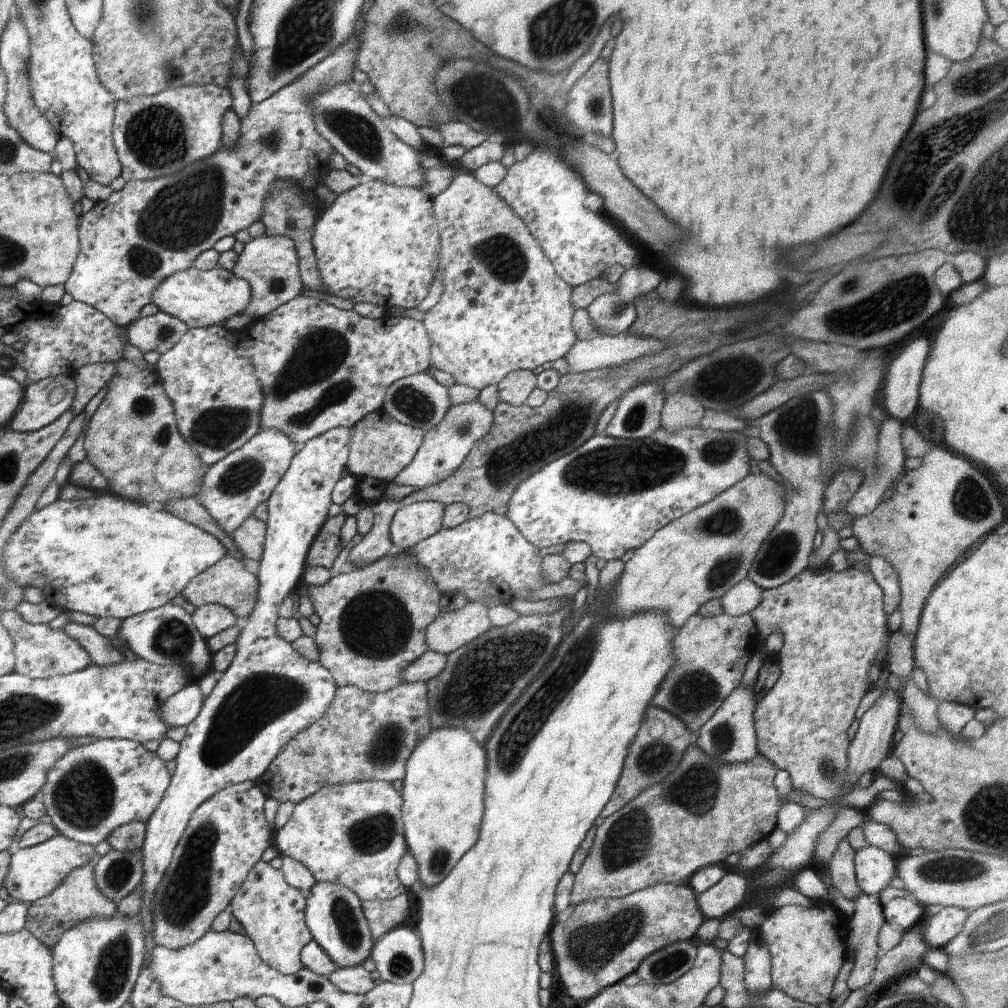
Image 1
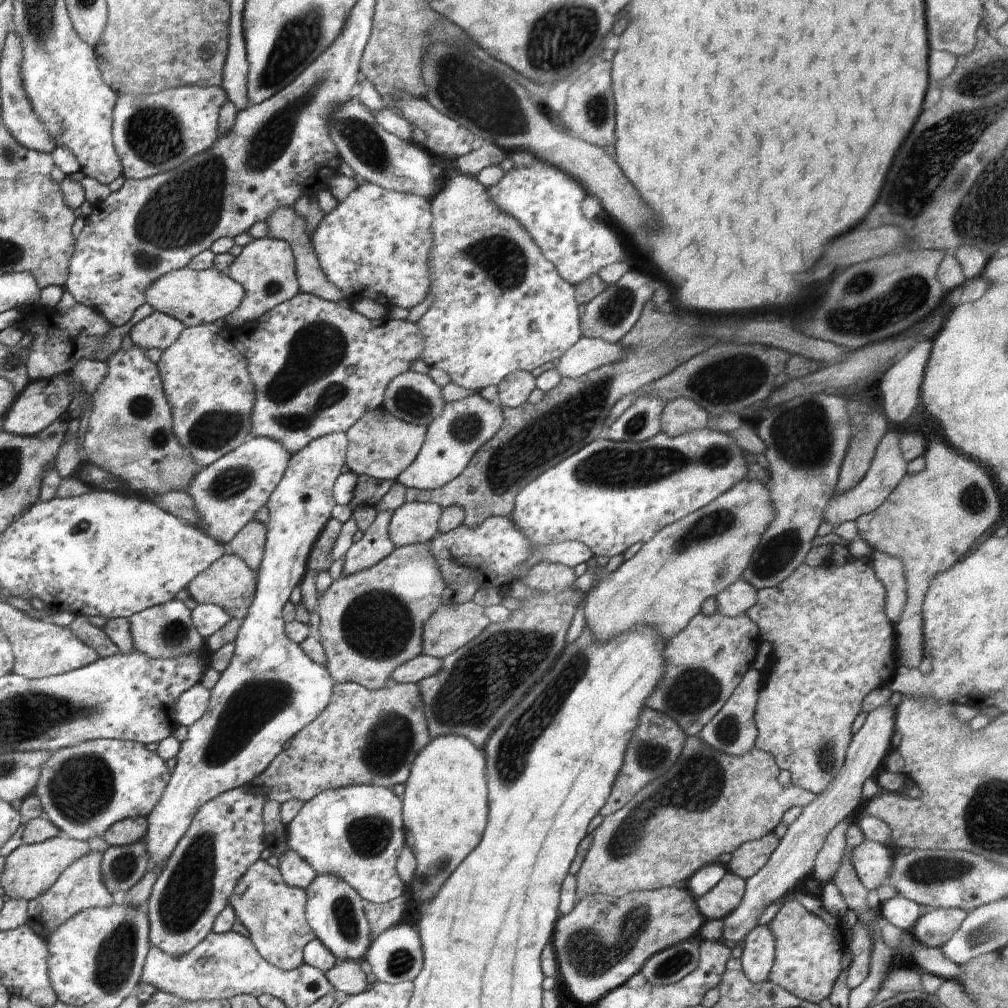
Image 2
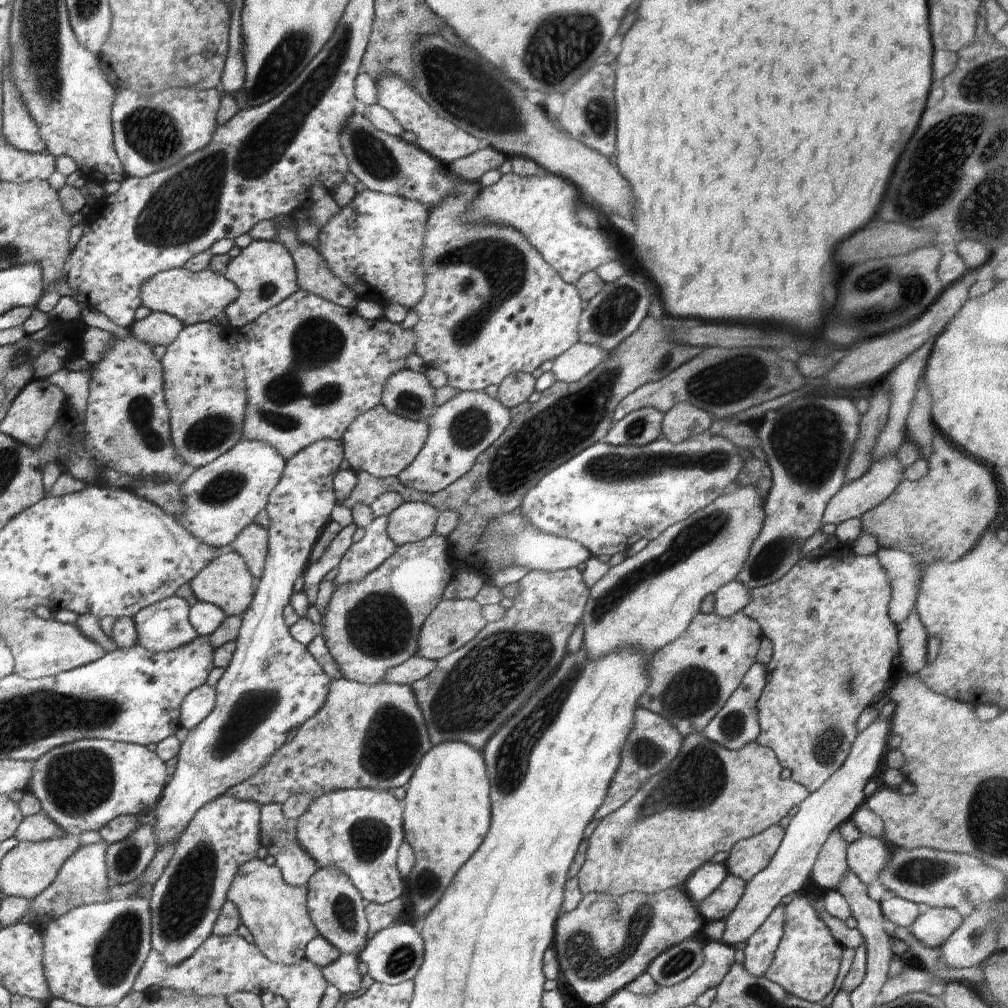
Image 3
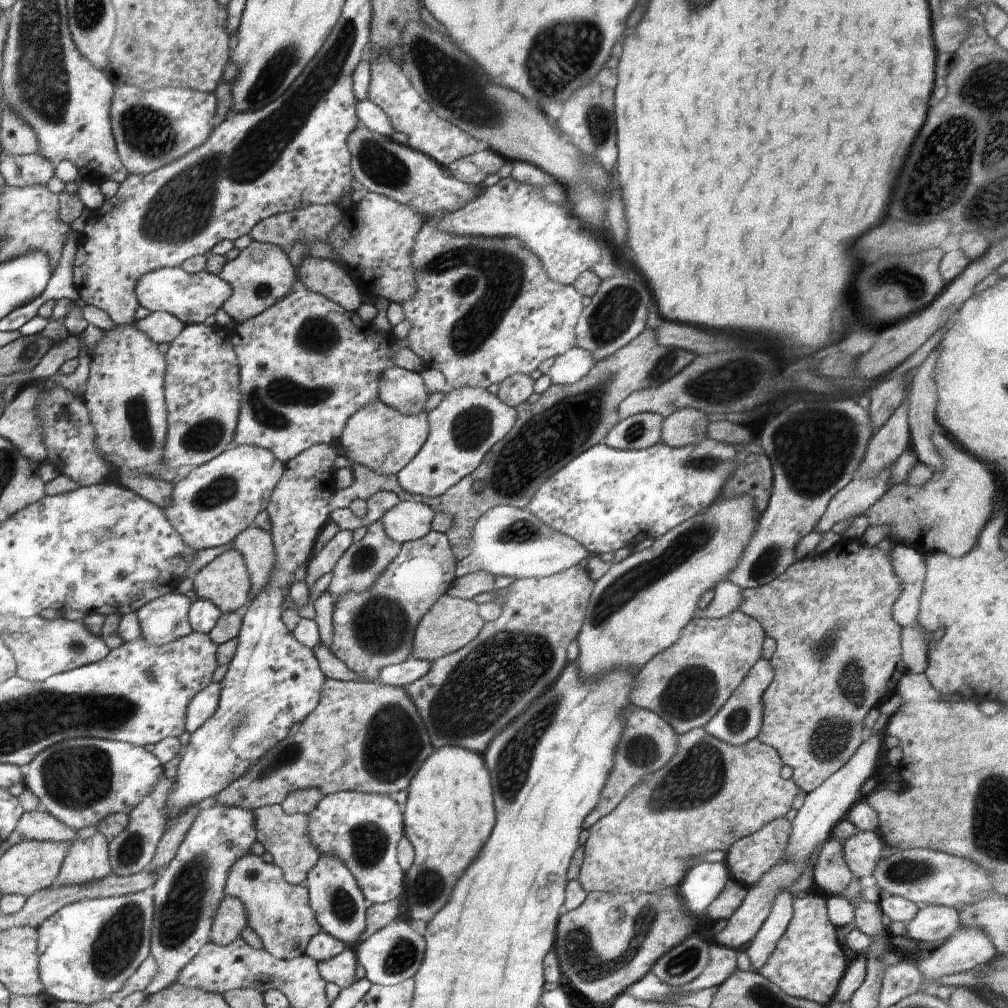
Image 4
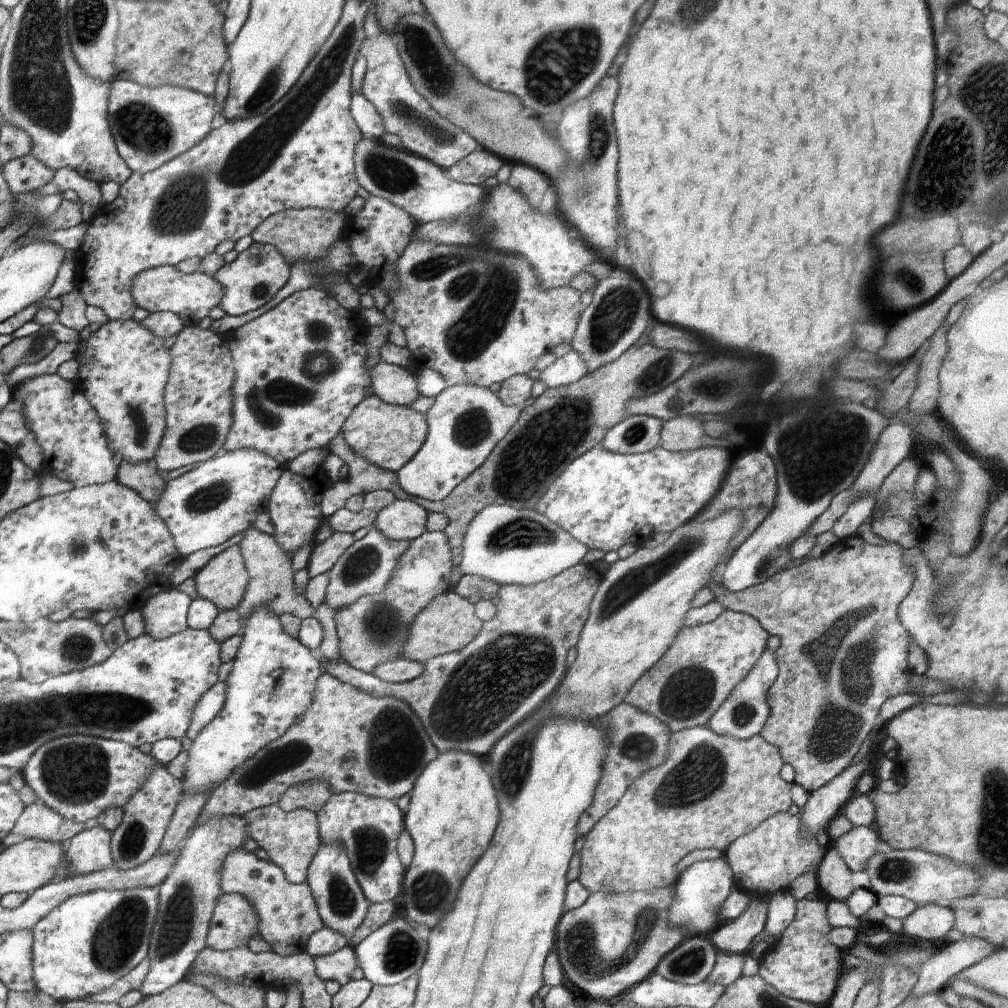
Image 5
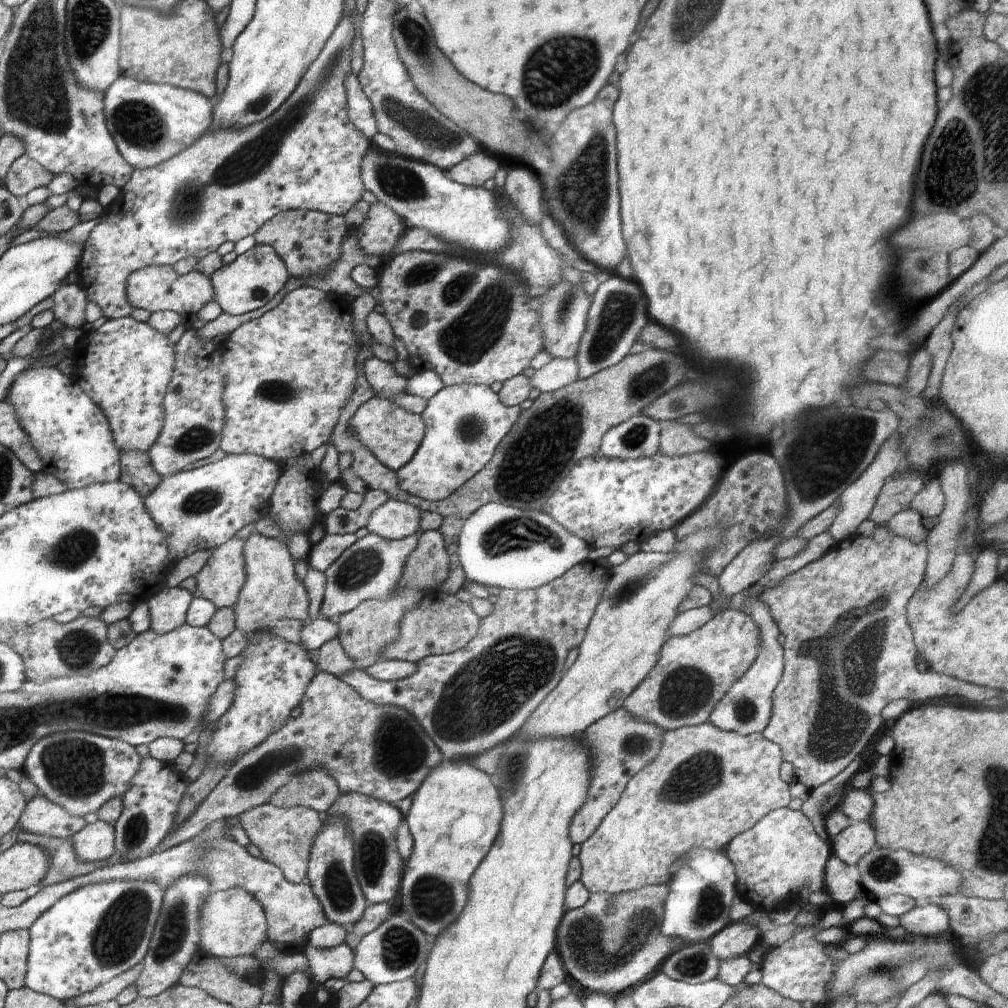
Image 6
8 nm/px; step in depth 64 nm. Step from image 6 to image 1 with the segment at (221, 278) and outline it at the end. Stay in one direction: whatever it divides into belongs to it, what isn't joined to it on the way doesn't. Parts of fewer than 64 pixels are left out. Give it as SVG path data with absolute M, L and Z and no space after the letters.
M264 234L250 239L244 245L244 249L239 254L231 272L238 278L248 280L248 284L252 288L252 298L250 298L250 304L244 312L255 319L266 316L289 300L298 297L300 290L302 290L303 284L300 280L296 244L288 236Z

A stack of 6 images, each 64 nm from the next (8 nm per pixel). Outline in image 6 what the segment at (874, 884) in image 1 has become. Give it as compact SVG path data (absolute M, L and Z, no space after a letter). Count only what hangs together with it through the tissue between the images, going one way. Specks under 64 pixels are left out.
M855 821L832 839L833 854L844 866L856 866L875 846L875 830L870 821Z

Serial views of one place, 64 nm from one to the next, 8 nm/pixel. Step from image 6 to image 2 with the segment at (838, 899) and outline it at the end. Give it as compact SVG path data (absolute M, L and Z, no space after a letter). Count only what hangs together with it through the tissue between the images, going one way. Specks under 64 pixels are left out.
M850 816L838 823L826 836L820 852L816 855L813 871L811 875L818 882L830 882L834 878L834 872L840 864L840 860L844 858L846 852L846 828L854 823L855 819Z

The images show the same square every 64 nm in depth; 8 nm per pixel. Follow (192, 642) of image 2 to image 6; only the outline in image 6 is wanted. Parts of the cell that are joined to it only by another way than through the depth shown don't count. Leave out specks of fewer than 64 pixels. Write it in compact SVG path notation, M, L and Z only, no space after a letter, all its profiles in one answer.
M164 587L151 593L146 600L150 612L150 629L168 634L186 623L186 613L194 595L179 587Z

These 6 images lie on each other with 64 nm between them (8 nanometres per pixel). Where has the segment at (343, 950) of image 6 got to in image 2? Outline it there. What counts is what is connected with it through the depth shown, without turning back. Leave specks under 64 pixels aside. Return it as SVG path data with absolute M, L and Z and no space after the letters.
M336 961L336 964L325 972L327 982L336 990L345 995L356 995L365 991L369 985L366 974L360 968L361 961Z

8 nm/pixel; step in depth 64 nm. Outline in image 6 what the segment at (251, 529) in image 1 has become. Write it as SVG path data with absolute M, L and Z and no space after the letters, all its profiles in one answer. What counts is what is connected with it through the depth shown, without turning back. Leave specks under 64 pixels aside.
M254 532L245 539L243 553L246 582L233 606L236 629L254 634L262 628L271 628L282 618L303 623L308 618L308 593L296 576L292 555L283 539L268 538Z

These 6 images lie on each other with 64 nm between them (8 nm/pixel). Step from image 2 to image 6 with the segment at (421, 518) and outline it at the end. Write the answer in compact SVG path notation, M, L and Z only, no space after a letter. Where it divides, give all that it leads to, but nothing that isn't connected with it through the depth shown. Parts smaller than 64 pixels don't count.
M389 498L368 518L367 529L382 538L400 540L421 534L420 516L422 510L418 506Z

